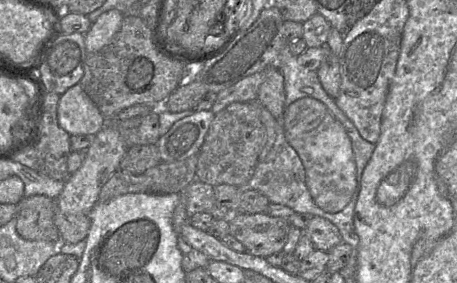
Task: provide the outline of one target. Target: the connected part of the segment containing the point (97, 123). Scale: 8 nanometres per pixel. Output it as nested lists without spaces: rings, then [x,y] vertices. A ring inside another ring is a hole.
[[[80,83],[60,95],[57,120],[69,135],[95,136],[107,123]]]

